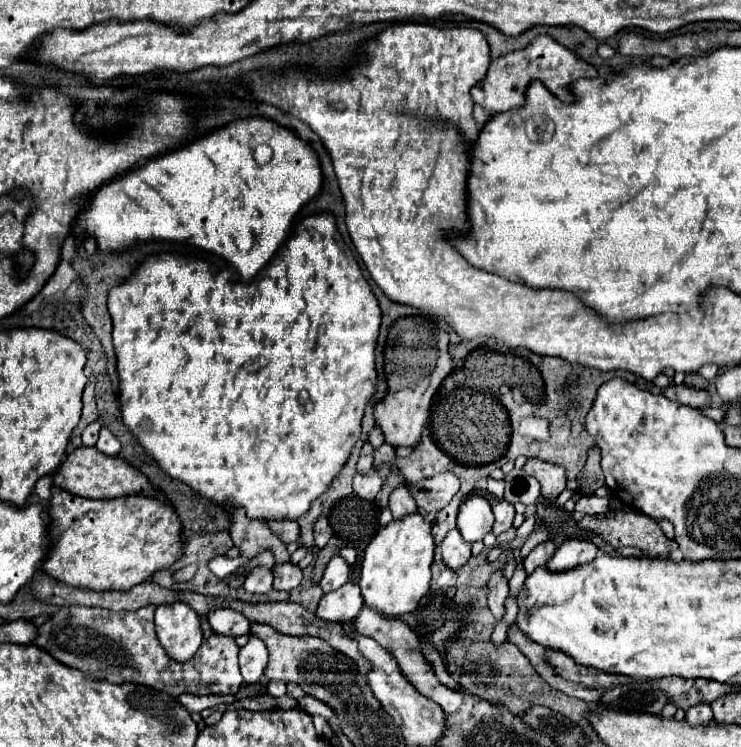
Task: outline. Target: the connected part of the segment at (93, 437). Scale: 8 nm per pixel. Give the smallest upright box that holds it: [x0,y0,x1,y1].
[82,421,102,447]

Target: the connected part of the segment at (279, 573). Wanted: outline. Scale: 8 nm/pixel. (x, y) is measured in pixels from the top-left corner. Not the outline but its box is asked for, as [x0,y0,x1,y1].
[274,563,302,591]

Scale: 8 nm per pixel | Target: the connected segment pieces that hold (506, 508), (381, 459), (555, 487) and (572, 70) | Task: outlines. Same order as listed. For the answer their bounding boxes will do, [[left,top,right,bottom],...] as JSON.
[[492,501,516,537],[374,443,396,469],[524,459,566,501],[472,35,598,113]]

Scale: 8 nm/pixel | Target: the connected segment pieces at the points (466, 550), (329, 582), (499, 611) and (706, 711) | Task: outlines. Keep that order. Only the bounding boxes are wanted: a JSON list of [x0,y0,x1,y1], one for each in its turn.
[[440,529,470,571],[320,557,350,593],[488,573,508,621],[686,703,712,727]]

